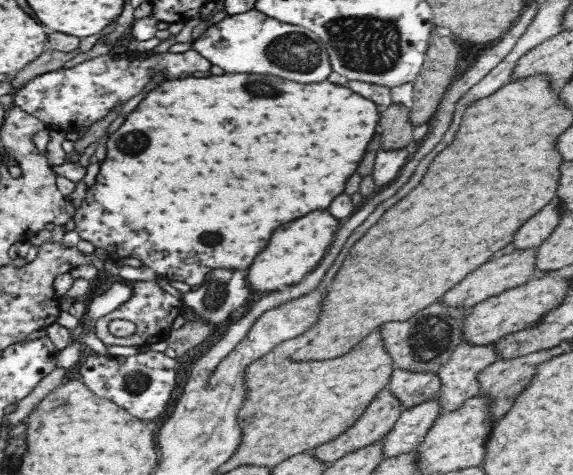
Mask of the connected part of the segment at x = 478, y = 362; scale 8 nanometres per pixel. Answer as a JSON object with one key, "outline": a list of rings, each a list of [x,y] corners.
{"outline":[[[462,343],[452,352],[448,363],[437,369],[440,392],[434,397],[443,412],[451,412],[472,397],[478,396],[480,384],[476,377],[496,362],[492,344],[474,346]]]}

